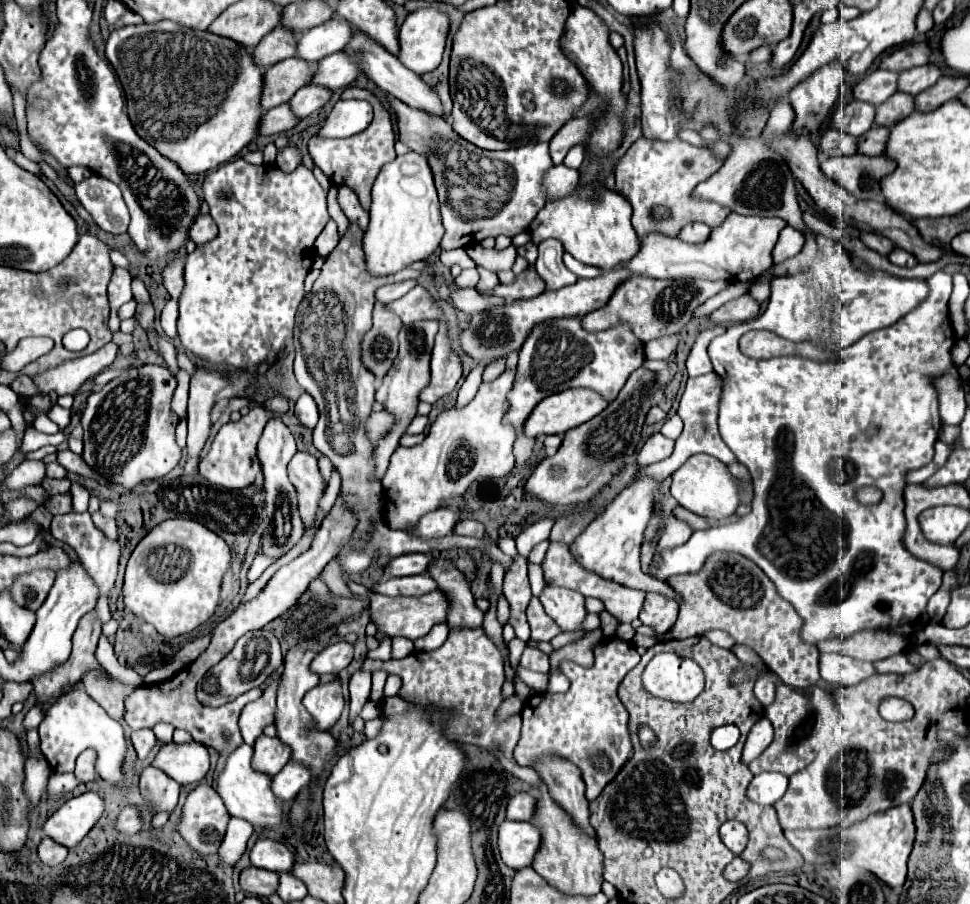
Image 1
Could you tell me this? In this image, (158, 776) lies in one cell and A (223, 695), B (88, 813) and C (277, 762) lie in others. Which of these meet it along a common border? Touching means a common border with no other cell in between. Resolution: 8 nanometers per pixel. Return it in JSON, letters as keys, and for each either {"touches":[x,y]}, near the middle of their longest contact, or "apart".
{"A":"apart","B":"apart","C":"apart"}

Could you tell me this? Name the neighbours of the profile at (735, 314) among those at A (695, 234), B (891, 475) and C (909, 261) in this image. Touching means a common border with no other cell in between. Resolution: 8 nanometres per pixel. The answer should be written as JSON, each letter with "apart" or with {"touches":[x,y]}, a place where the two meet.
{"A":"apart","B":{"touches":[748,319]},"C":"apart"}

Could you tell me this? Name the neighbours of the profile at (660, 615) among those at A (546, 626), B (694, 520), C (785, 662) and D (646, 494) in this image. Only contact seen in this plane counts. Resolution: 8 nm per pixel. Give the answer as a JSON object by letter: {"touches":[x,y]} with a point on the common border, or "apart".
{"A":"apart","B":"apart","C":{"touches":[677,616]},"D":{"touches":[660,593]}}

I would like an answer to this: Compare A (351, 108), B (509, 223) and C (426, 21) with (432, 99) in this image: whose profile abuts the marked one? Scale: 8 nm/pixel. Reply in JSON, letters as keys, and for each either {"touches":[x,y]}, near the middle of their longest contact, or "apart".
{"A":"apart","B":{"touches":[420,109]},"C":{"touches":[408,67]}}

